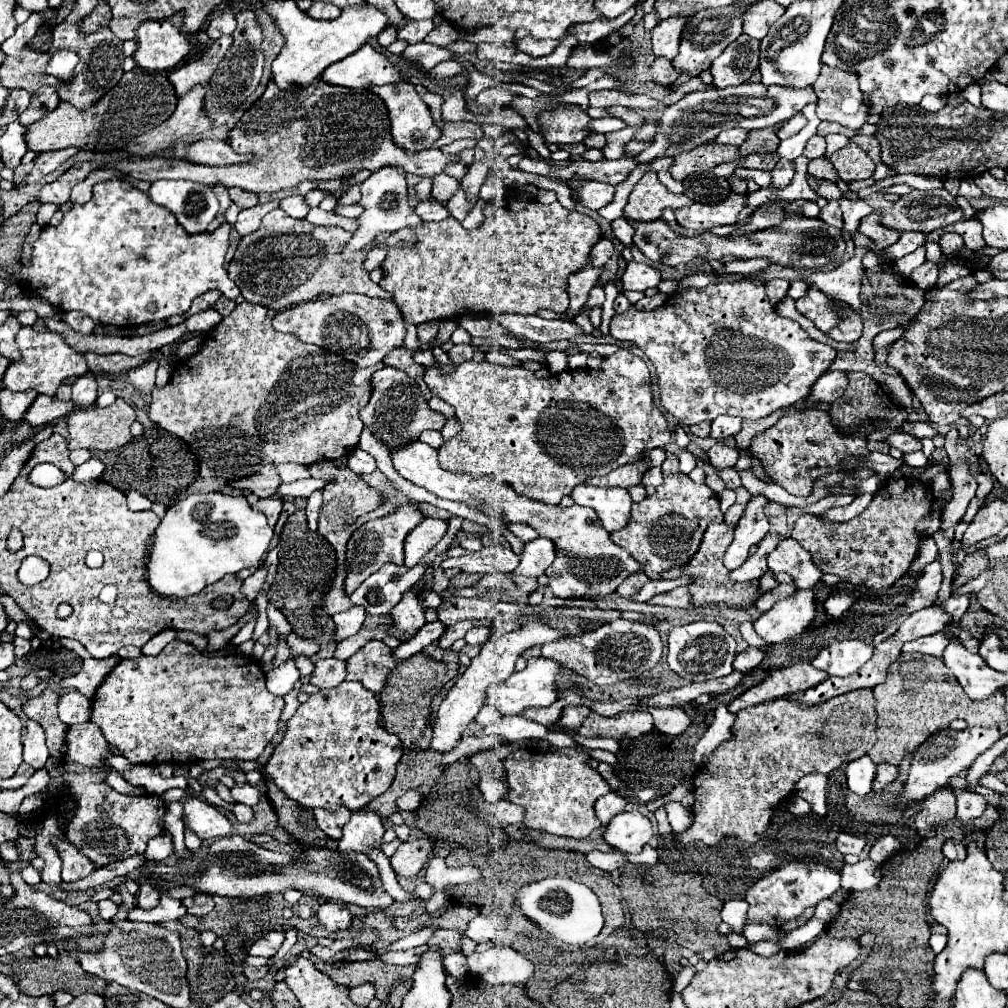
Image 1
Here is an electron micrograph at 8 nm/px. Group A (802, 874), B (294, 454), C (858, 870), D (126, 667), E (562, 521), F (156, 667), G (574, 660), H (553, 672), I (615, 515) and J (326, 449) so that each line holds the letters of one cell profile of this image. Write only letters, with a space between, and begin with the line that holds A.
A
B J
C
D F
E
G
H
I

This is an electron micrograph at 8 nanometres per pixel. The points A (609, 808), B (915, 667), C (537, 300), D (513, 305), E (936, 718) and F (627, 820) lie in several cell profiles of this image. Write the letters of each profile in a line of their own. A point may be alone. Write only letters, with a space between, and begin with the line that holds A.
A
B E
C D
F

